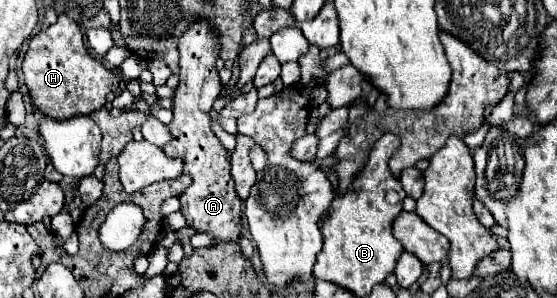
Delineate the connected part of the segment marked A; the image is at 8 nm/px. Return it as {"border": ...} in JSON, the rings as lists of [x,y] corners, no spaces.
{"border":[[[206,22],[194,24],[180,38],[180,84],[174,92],[174,120],[168,124],[172,140],[162,148],[166,156],[180,158],[184,162],[184,172],[192,176],[192,184],[184,194],[180,194],[180,212],[188,220],[188,226],[196,232],[204,232],[216,238],[216,242],[238,242],[242,236],[242,200],[234,192],[234,180],[230,174],[230,154],[220,144],[220,140],[210,130],[210,110],[218,94],[222,92],[222,84],[216,72],[218,60],[218,38],[210,32]]]}

